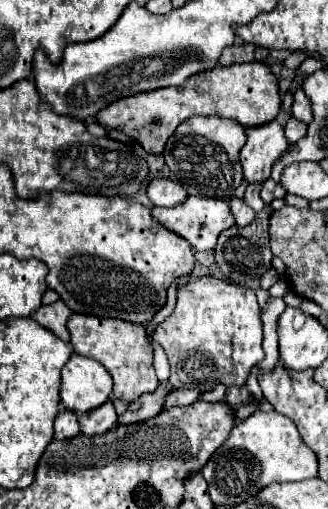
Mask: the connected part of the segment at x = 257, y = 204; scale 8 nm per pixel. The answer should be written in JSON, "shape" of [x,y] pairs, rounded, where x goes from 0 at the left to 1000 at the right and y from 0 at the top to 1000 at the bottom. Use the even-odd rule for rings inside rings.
{"shape":[[[771,361],[771,369],[753,369],[747,373],[747,385],[741,385],[741,393],[777,413],[777,420],[790,420],[796,413],[802,413],[802,393],[790,389],[790,369],[796,369],[796,361]]]}

